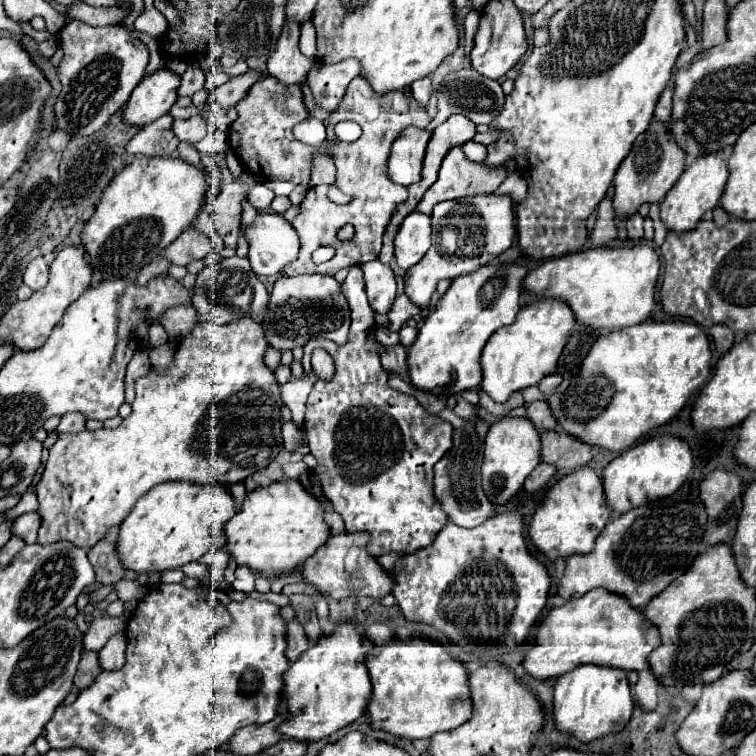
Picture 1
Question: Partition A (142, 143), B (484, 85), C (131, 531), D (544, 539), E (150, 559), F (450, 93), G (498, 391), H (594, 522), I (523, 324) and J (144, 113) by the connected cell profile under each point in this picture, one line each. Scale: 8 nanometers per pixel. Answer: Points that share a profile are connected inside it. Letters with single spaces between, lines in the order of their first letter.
A
B F
C E
D H
G I
J

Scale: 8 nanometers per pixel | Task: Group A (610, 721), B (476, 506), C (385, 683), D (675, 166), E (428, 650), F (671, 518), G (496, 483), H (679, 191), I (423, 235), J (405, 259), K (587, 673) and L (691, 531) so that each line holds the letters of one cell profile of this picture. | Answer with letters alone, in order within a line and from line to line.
A K
B
C E
D
F L
G
H
I J

